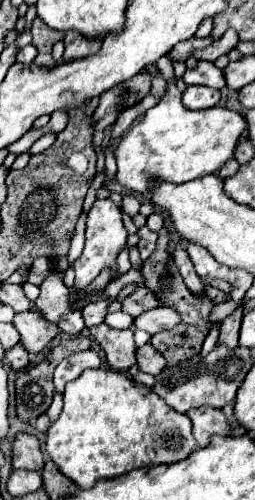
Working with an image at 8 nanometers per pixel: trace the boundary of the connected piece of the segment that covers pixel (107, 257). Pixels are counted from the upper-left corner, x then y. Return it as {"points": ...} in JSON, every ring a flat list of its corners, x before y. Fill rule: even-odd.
{"points":[[110,198,96,200,90,214,88,214,88,220,86,220,86,246,84,246,84,252,74,262,74,270,76,270,74,286,80,288,80,290,88,288,102,270,112,270,112,276,116,278,118,276,116,258,122,252,122,248,126,246,126,238,128,238,128,234,126,234,126,228,122,224,120,208]]}

